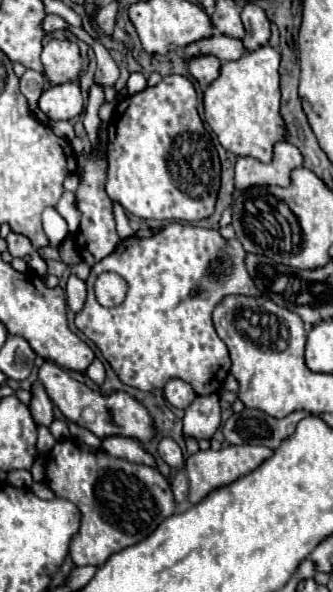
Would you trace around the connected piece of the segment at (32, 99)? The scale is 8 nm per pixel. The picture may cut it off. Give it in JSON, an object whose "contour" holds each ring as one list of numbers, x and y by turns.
{"contour":[[27,69,25,75,21,77,21,93,29,99,29,107,31,107,33,115,35,115,35,119,41,121,43,125,47,125,49,117,45,113,41,113,39,107,37,107,39,95,43,93,43,87,45,87,45,77,41,73,33,71,33,69]]}

